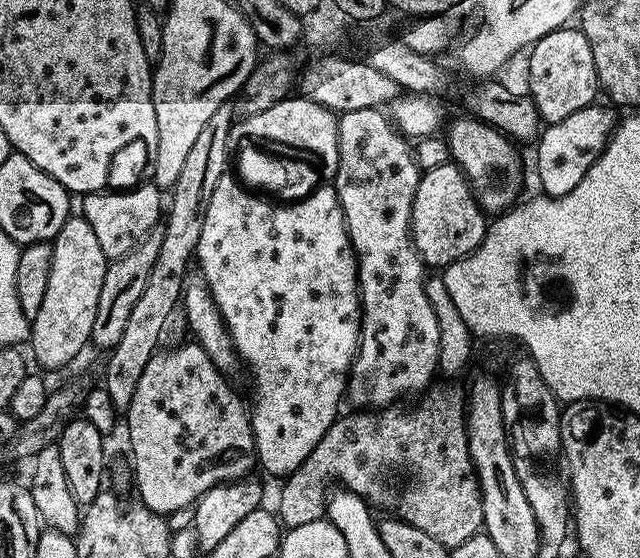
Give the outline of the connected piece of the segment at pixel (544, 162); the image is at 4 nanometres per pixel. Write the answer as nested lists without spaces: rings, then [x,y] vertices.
[[[596,103],[581,111],[573,111],[573,115],[561,119],[561,123],[547,125],[540,132],[534,146],[535,169],[539,172],[539,185],[543,188],[540,190],[544,194],[569,195],[569,191],[573,191],[573,187],[577,187],[577,183],[585,179],[585,171],[593,167],[593,163],[607,146],[608,139],[615,132],[616,110],[611,109],[606,109],[602,103]]]

